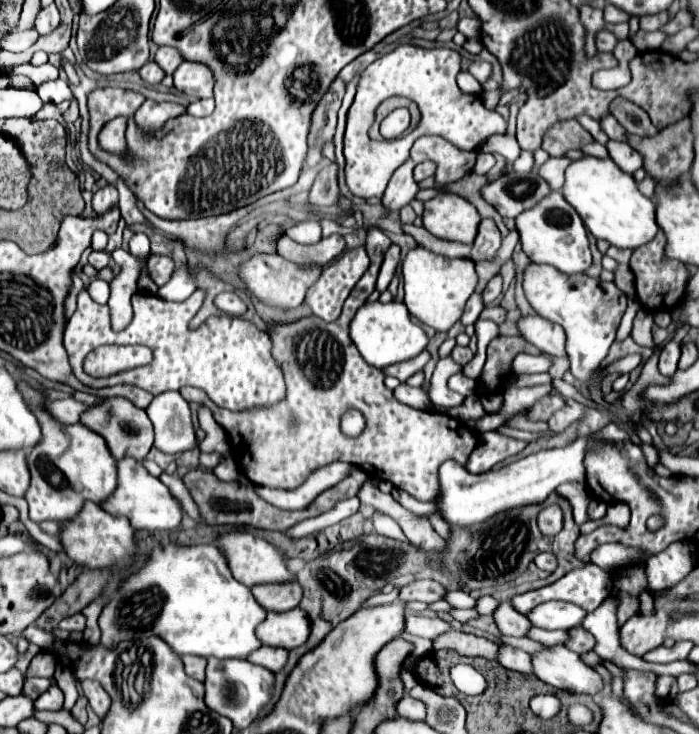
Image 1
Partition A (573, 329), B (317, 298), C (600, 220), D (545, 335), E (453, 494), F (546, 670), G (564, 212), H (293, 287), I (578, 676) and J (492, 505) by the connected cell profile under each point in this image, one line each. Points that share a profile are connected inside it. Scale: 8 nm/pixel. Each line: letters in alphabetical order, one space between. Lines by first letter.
A
B
C
D
E J
F I
G
H

